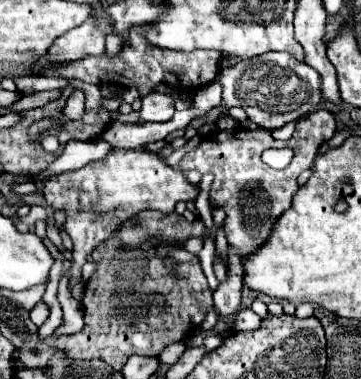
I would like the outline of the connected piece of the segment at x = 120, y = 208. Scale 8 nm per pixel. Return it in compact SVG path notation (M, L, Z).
M111 150L103 160L89 162L87 166L51 176L43 184L43 196L49 206L63 210L67 216L65 232L73 240L73 264L71 284L81 280L81 268L87 262L87 254L93 252L109 234L137 212L159 210L173 212L177 202L195 200L199 188L193 188L181 170L167 166L157 154L147 150Z

